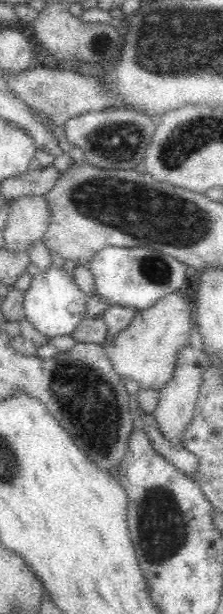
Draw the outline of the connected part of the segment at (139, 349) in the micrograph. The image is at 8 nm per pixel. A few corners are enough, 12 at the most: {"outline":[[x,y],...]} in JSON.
{"outline":[[167,295],[108,340],[115,373],[161,389],[189,345],[191,303]]}

